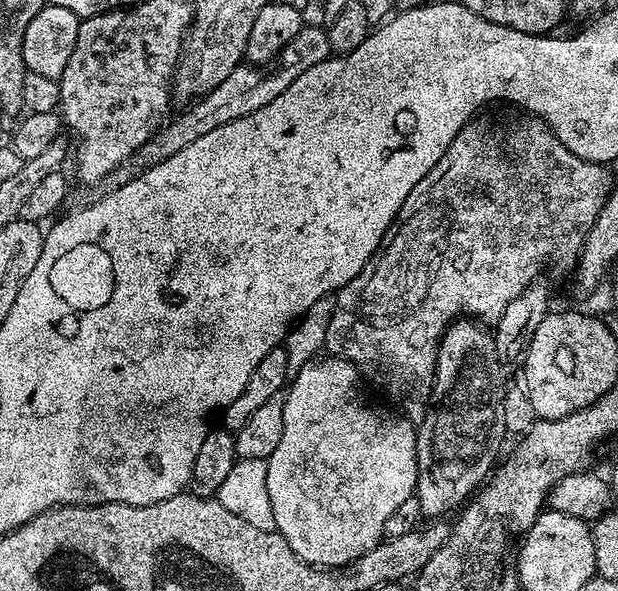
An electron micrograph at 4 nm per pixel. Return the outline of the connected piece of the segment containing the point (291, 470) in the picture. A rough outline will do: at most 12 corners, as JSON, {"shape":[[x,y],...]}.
{"shape":[[346,358],[293,375],[276,531],[319,568],[383,541],[418,432]]}

